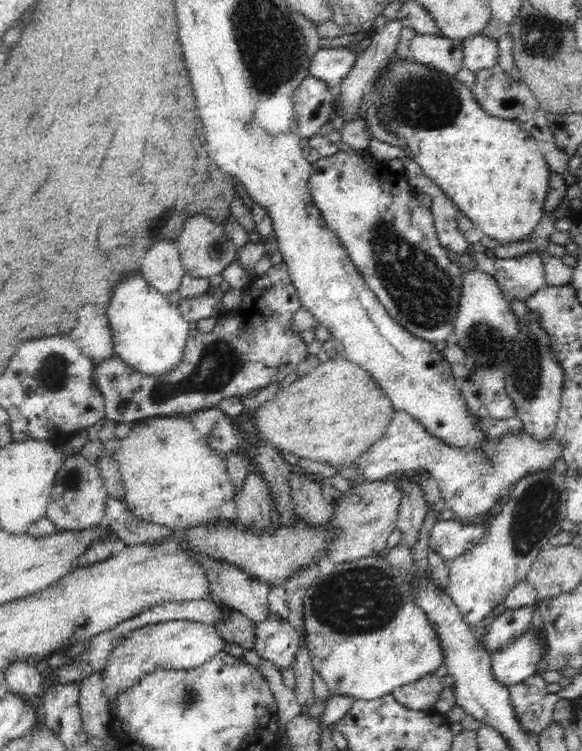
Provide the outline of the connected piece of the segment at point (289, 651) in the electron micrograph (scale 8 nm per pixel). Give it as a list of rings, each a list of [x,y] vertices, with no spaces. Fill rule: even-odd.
[[[271,613],[269,620],[253,626],[256,631],[255,651],[262,660],[288,668],[296,659],[301,637],[298,630],[286,620],[283,621],[275,613]]]

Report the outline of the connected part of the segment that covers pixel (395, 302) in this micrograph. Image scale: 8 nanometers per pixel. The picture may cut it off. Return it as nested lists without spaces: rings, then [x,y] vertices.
[[[368,147],[353,148],[350,152],[338,151],[330,156],[321,156],[313,164],[308,186],[312,203],[322,213],[326,225],[336,234],[366,285],[374,291],[390,316],[418,338],[431,343],[446,342],[452,334],[460,304],[463,266],[454,263],[450,259],[452,252],[440,244],[431,207],[418,205],[417,191],[404,174],[390,171],[385,162],[372,156]]]

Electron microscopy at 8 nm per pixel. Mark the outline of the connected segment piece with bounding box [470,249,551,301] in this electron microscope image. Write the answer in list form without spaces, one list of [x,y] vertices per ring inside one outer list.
[[[477,249],[474,255],[470,254],[470,256],[477,262],[479,270],[494,277],[494,281],[498,283],[506,300],[516,299],[523,301],[545,285],[542,260],[544,260],[546,254],[551,255],[551,251],[535,250],[512,258],[489,258],[483,254],[481,249]]]

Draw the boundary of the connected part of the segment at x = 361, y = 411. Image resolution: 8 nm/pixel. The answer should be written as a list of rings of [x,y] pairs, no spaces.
[[[341,354],[338,358],[321,362],[313,371],[298,377],[288,388],[280,388],[269,395],[264,405],[254,410],[253,424],[258,429],[258,436],[268,439],[268,443],[272,443],[278,450],[298,458],[317,460],[339,470],[352,465],[362,453],[384,436],[395,411],[389,396],[376,385],[372,375]]]

